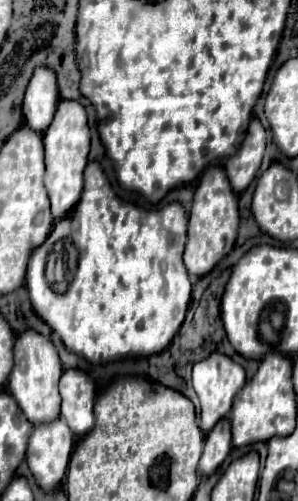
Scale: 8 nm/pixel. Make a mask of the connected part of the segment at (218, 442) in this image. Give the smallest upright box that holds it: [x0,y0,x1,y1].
[200,419,230,475]

